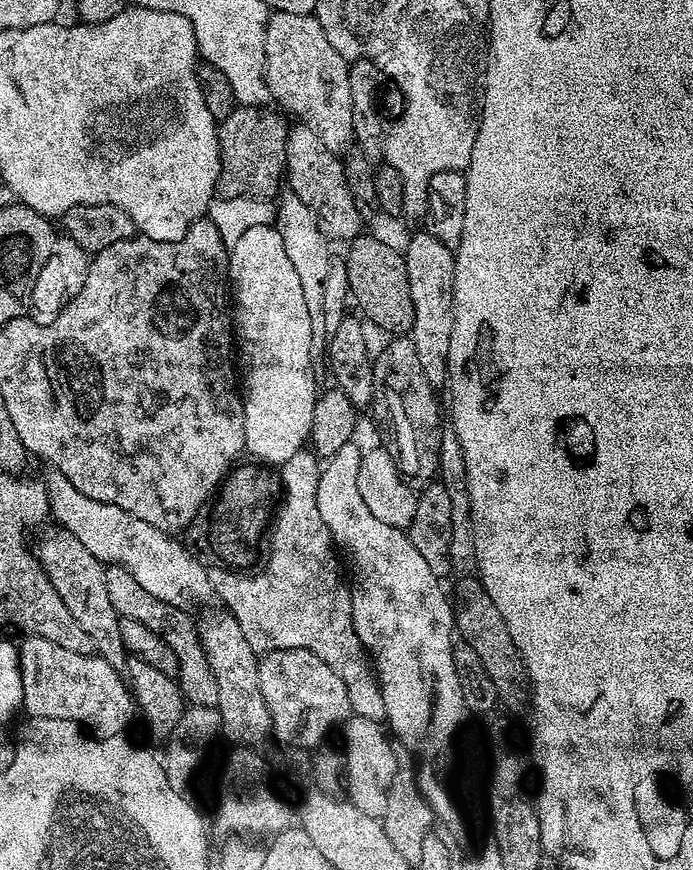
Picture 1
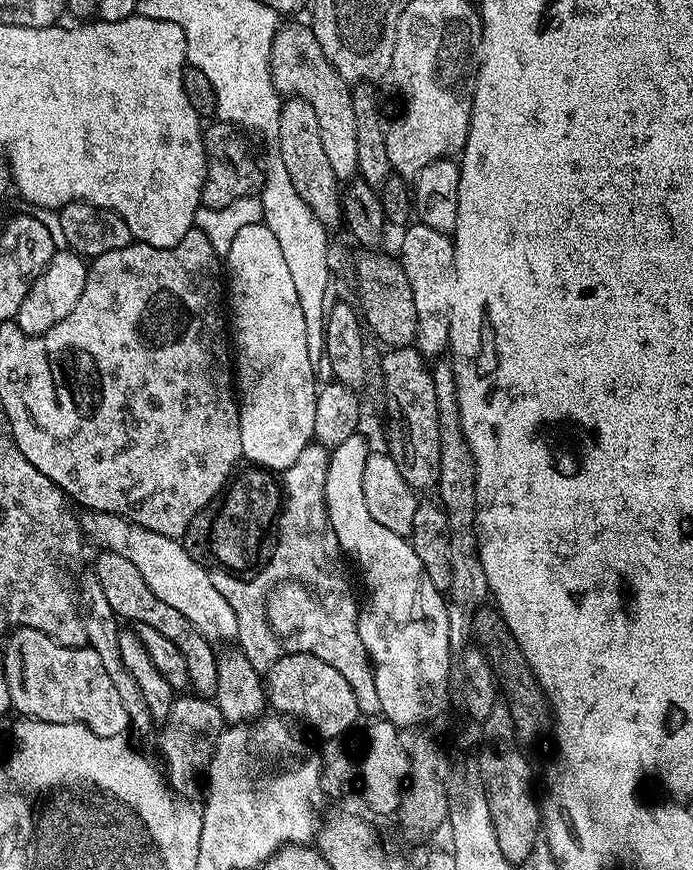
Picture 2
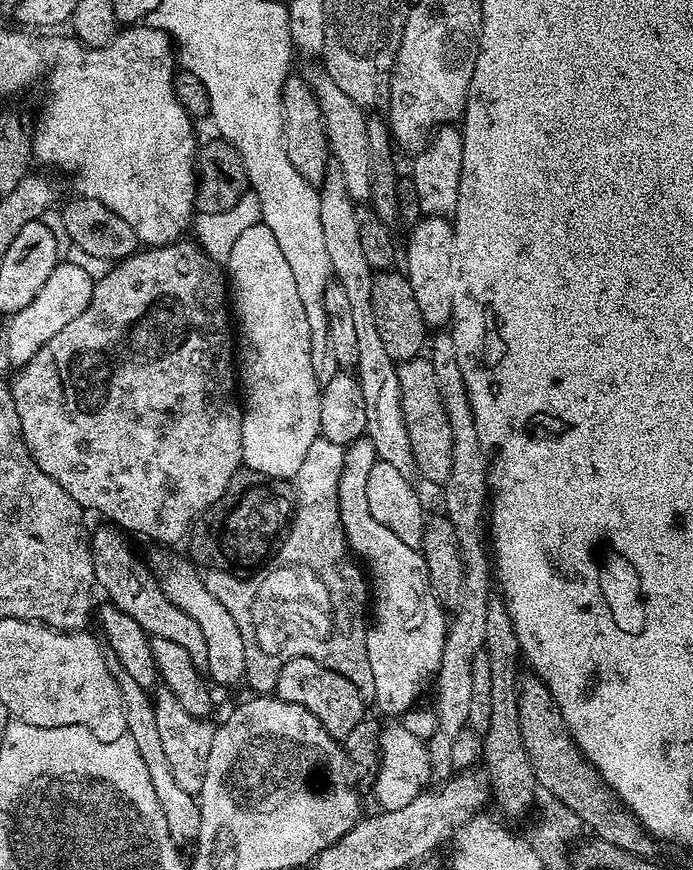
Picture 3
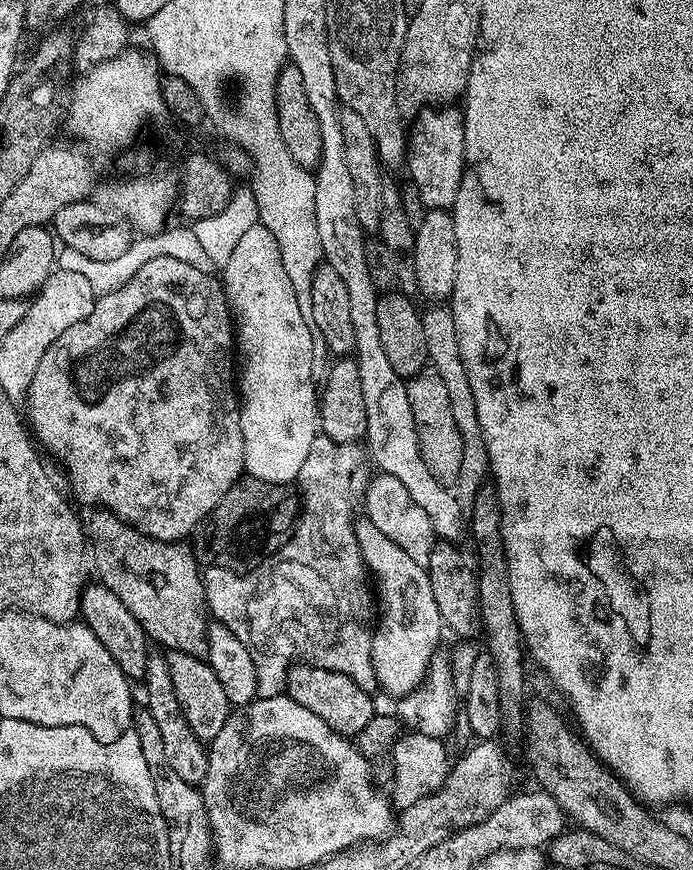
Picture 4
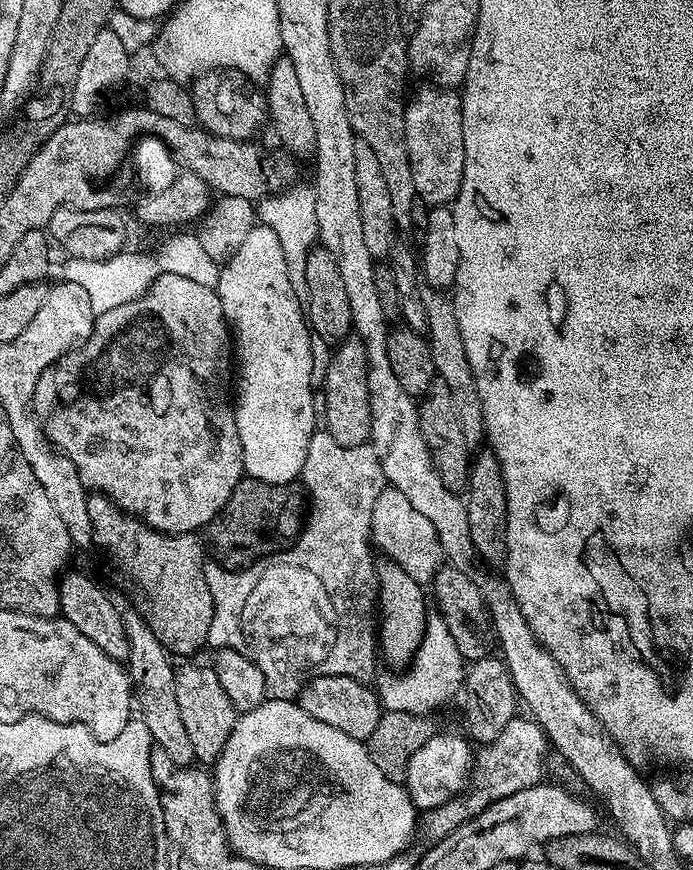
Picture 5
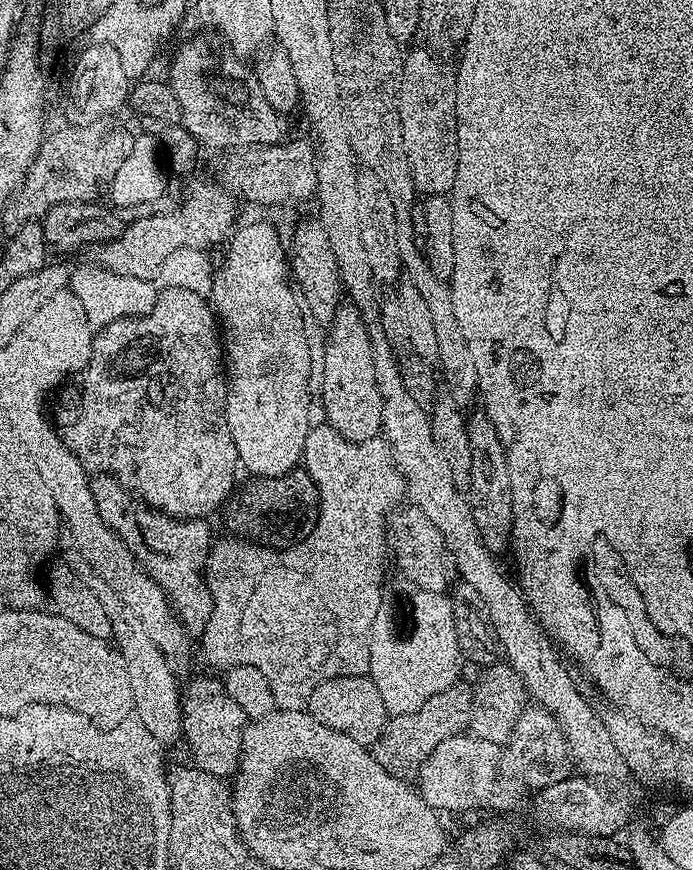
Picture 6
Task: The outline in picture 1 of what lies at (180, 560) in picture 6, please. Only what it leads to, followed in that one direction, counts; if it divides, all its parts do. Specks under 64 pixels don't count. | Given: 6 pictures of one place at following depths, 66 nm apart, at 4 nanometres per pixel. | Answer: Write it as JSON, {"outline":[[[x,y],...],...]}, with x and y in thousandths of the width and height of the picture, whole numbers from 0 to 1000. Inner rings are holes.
{"outline":[[[169,648],[154,649],[153,679],[159,692],[165,692],[169,708],[193,710],[205,715],[215,724],[222,724],[251,747],[257,756],[257,775],[253,783],[267,806],[278,814],[312,814],[315,811],[315,779],[309,779],[309,770],[303,770],[303,761],[297,756],[297,747],[291,747],[289,724],[281,711],[270,708],[266,699],[251,697],[245,692],[234,692],[234,687],[222,687],[206,674],[193,666],[193,660]]]}

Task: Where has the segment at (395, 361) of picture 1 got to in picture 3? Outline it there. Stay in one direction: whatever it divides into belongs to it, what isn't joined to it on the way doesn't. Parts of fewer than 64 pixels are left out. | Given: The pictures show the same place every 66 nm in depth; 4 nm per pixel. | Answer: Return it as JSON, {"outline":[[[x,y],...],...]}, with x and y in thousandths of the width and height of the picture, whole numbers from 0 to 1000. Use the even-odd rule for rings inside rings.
{"outline":[[[616,411],[584,414],[573,422],[580,480],[586,485],[586,499],[592,501],[592,517],[597,522],[599,541],[608,543],[620,555],[639,559],[649,549],[652,505],[649,485],[644,485],[644,471],[632,453],[632,439],[626,439],[626,421]]]}

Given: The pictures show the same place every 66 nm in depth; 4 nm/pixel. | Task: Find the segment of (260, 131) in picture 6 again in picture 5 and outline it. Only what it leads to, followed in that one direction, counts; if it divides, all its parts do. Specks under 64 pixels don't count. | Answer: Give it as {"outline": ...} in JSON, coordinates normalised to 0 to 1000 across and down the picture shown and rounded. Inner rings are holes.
{"outline":[[[300,80],[276,93],[274,105],[287,146],[309,155],[362,162],[369,146],[384,138],[384,110],[368,95],[339,80]]]}

